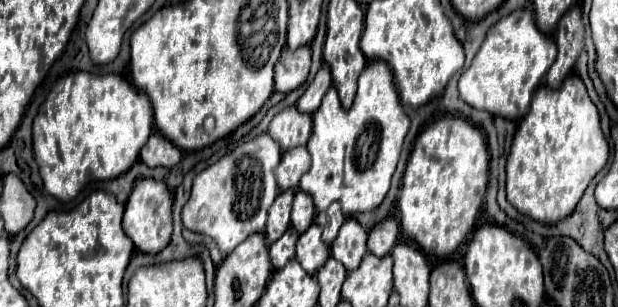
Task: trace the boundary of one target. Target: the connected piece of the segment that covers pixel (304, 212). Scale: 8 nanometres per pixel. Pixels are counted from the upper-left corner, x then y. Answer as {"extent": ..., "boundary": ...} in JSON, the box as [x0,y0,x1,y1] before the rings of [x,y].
{"extent":[292,191,316,233],"boundary":[[[298,191],[294,195],[294,205],[292,205],[292,227],[302,233],[306,231],[316,215],[316,207],[314,207],[314,199],[310,199],[310,195],[306,195],[304,191]]]}

